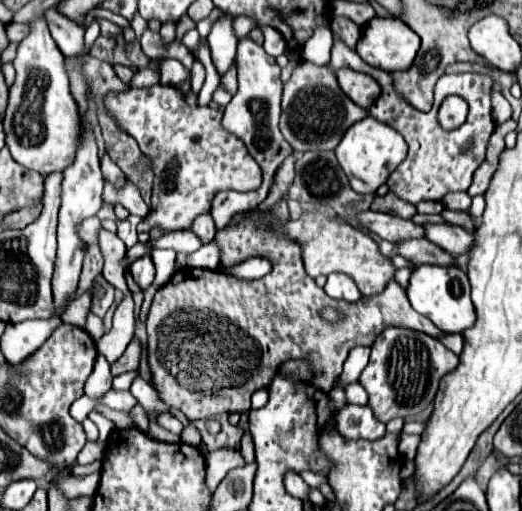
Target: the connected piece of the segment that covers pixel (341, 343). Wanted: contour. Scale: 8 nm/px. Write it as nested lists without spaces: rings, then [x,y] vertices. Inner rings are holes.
[[[280,199],[276,207],[266,211],[250,211],[240,219],[240,223],[234,227],[228,227],[224,231],[218,231],[214,237],[214,243],[220,249],[220,261],[226,259],[248,259],[248,257],[264,257],[272,263],[272,271],[256,281],[240,281],[234,277],[228,277],[218,271],[210,269],[180,269],[172,275],[172,279],[160,287],[152,299],[152,307],[146,317],[148,325],[148,363],[152,369],[154,385],[158,391],[158,397],[176,409],[180,409],[188,419],[208,419],[210,415],[218,415],[224,411],[248,411],[250,409],[250,395],[260,389],[268,387],[272,377],[276,375],[278,367],[288,359],[308,359],[314,367],[314,373],[322,373],[320,377],[312,379],[312,385],[316,385],[322,391],[330,391],[334,379],[342,373],[342,363],[348,355],[348,351],[356,345],[370,347],[374,339],[386,329],[386,327],[406,327],[420,333],[426,333],[434,339],[440,339],[444,331],[434,327],[434,323],[412,311],[412,305],[408,303],[406,291],[396,283],[390,281],[386,289],[372,297],[372,299],[360,299],[356,303],[336,301],[330,299],[302,265],[302,251],[300,245],[288,237],[276,235],[268,221],[256,219],[252,213],[270,215],[278,221],[290,221],[290,211],[286,205],[286,199]],[[324,307],[338,309],[344,319],[340,323],[328,323],[322,319],[320,311]]]

